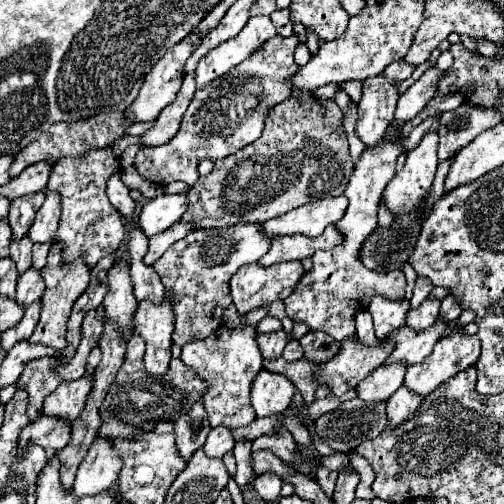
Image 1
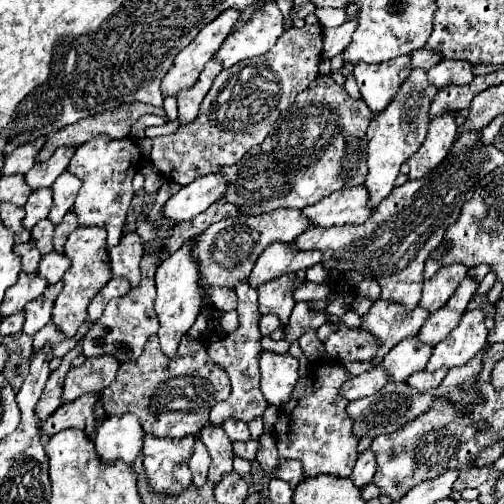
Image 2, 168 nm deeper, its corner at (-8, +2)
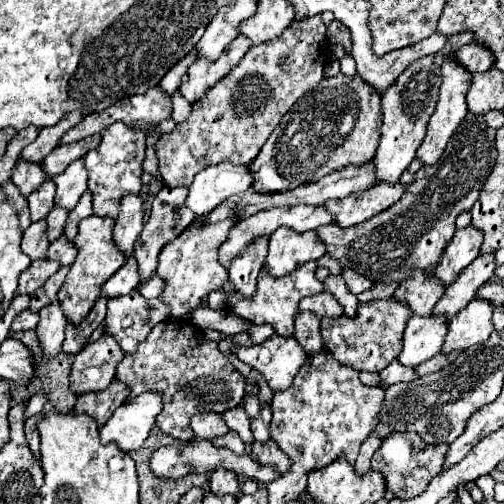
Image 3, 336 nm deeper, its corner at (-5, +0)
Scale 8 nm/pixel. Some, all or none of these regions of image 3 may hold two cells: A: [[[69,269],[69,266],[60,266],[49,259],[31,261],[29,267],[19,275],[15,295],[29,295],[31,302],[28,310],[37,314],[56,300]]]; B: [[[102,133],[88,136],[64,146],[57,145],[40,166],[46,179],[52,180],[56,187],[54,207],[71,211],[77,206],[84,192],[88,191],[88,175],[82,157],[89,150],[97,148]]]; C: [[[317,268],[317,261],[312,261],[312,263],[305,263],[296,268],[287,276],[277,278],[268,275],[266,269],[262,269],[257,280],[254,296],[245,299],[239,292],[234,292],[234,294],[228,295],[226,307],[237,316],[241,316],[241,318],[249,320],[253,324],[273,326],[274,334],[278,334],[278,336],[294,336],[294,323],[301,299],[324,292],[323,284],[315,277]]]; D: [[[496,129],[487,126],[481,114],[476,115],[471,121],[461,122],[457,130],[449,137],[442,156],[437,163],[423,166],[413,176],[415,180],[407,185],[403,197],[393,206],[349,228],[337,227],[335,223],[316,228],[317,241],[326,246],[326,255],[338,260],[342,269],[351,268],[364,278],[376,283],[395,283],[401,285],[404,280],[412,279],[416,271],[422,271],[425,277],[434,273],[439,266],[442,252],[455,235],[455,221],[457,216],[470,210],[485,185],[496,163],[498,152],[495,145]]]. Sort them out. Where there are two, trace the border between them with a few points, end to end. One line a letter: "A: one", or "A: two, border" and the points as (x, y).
A: two, border (60, 266), (45, 281), (30, 296)
B: two, border (81, 159), (75, 159), (51, 179)
C: one
D: one

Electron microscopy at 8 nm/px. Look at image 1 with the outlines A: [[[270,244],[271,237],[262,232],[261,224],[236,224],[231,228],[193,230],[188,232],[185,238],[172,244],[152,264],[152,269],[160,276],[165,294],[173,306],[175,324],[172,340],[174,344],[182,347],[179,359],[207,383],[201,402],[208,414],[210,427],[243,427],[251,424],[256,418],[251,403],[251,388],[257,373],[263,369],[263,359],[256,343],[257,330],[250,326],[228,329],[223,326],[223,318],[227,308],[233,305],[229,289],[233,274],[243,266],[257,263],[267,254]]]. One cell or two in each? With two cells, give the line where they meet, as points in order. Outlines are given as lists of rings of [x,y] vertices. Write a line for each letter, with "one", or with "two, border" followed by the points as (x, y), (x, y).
A: two, border (222, 326), (206, 338), (192, 340), (183, 347)

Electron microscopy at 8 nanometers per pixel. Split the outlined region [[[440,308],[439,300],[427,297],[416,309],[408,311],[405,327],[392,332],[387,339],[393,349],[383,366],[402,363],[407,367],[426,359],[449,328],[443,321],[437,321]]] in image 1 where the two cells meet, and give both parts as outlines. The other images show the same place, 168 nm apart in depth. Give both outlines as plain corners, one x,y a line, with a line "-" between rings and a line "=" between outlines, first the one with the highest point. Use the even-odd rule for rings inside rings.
427,297
416,309
411,309
406,315
405,327
424,332
435,324
438,319
441,302
=
436,321
432,327
424,329
424,332
411,330
408,327
392,332
387,342
393,345
393,349
388,353
383,366
402,363
407,367
422,362
432,352
436,342
447,334
448,328
449,325
443,321

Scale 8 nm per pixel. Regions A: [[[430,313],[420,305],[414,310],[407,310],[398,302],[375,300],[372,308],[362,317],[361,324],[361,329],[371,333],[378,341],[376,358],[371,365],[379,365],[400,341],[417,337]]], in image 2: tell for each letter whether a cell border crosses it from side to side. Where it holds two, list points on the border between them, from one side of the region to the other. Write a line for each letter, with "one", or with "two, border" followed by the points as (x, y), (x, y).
A: one

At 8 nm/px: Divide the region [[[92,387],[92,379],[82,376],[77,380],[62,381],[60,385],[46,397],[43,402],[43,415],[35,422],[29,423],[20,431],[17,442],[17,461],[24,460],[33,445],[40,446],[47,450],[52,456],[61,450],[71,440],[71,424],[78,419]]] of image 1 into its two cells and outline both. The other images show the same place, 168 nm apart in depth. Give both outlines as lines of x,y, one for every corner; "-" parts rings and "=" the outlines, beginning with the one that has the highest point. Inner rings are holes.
82,376
77,380
62,381
43,402
43,415
73,424
78,419
92,387
92,379
=
42,415
20,431
17,442
17,461
24,460
33,445
47,450
52,456
71,440
71,425
53,416

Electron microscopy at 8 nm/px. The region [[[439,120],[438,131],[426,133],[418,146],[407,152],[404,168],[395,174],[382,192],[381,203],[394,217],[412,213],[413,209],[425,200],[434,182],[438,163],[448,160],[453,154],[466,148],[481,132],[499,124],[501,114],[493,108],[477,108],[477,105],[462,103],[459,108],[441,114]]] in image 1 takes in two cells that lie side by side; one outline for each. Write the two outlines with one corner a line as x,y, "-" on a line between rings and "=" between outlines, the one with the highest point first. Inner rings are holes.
462,103
459,108
441,114
439,120
437,157
439,162
444,162
466,148
481,132
499,124
501,114
493,108
=
430,131
422,137
421,142
414,149
407,152
406,163
401,171
397,172
388,182
382,192
381,203
390,211
394,217
408,215
413,209
420,205
428,194
434,182
434,174
438,167
437,148
439,146
439,137
437,132

